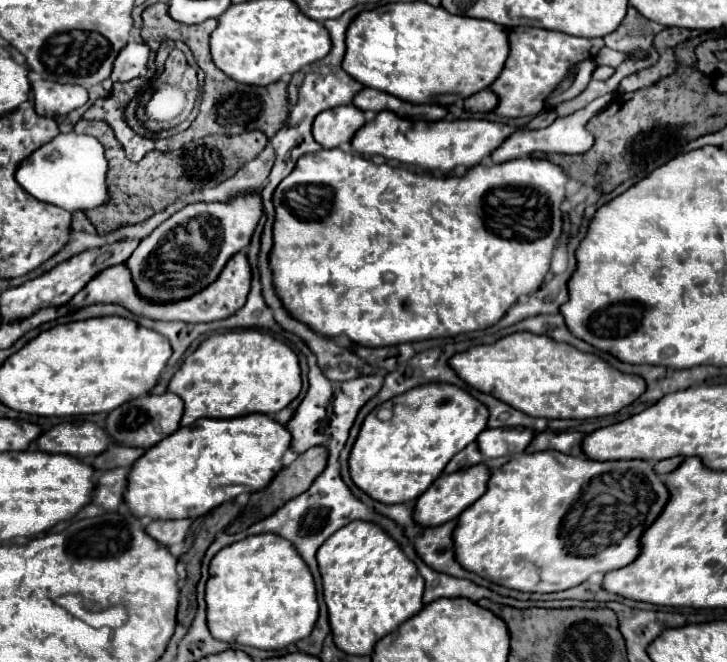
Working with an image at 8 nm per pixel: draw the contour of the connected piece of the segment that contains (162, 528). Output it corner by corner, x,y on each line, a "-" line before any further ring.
153,520
151,524
145,526
145,532
157,540
161,546
169,548
173,544
181,544
187,530
189,530
189,520

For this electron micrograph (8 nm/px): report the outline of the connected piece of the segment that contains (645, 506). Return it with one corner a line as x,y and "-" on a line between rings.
555,450
517,454
507,464
503,464
501,468
491,472
485,494
477,502
473,502
473,506
469,506
467,510
463,510
459,514
457,528
453,528
453,548
457,548
457,560
461,560
461,566
467,572
473,572
473,574
477,574
489,582
495,582
499,586
519,590
519,592
559,592
559,590
567,590
571,586
583,584
595,572
605,574
605,572
611,572
611,570
617,570
617,568
631,564
639,554
639,538
641,538
643,530
659,516
667,498
669,498
669,492
663,486
663,480
653,472
651,464
647,464
643,460
595,462
595,460
589,460
585,456
567,456
567,454
561,454

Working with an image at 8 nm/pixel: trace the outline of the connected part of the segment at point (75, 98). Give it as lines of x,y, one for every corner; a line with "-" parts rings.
37,80
31,86
35,94
35,110
41,116
67,116
87,102
87,90
81,86
49,80

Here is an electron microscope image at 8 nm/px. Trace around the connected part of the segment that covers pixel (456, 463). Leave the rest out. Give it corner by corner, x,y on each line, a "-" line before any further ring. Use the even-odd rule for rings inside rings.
469,444
469,448
465,448
465,452
459,452
451,462
449,462
449,468
445,468
447,474
455,472
455,470
463,470
463,468
471,468
475,464
479,464
483,460
483,454
479,452
477,444

